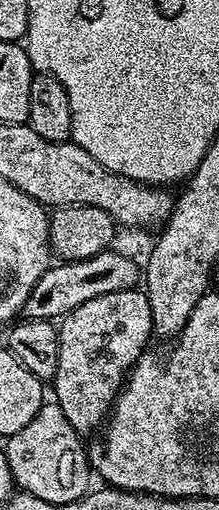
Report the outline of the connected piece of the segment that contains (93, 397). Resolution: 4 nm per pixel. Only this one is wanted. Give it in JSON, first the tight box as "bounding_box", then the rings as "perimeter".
{"bounding_box":[51,289,153,437],"perimeter":[[[134,289],[131,291],[116,291],[115,293],[103,293],[99,297],[91,297],[91,301],[83,301],[83,305],[76,307],[70,315],[64,316],[57,327],[57,336],[59,337],[59,369],[55,369],[55,377],[51,380],[51,391],[55,396],[55,402],[58,407],[63,409],[63,417],[71,421],[71,425],[76,429],[77,434],[82,437],[88,437],[92,431],[100,432],[103,424],[108,420],[109,413],[113,409],[113,404],[117,402],[117,395],[125,386],[125,381],[129,377],[130,371],[137,363],[138,357],[150,346],[149,339],[153,335],[153,318],[151,317],[151,305],[147,301],[144,290]]]}

